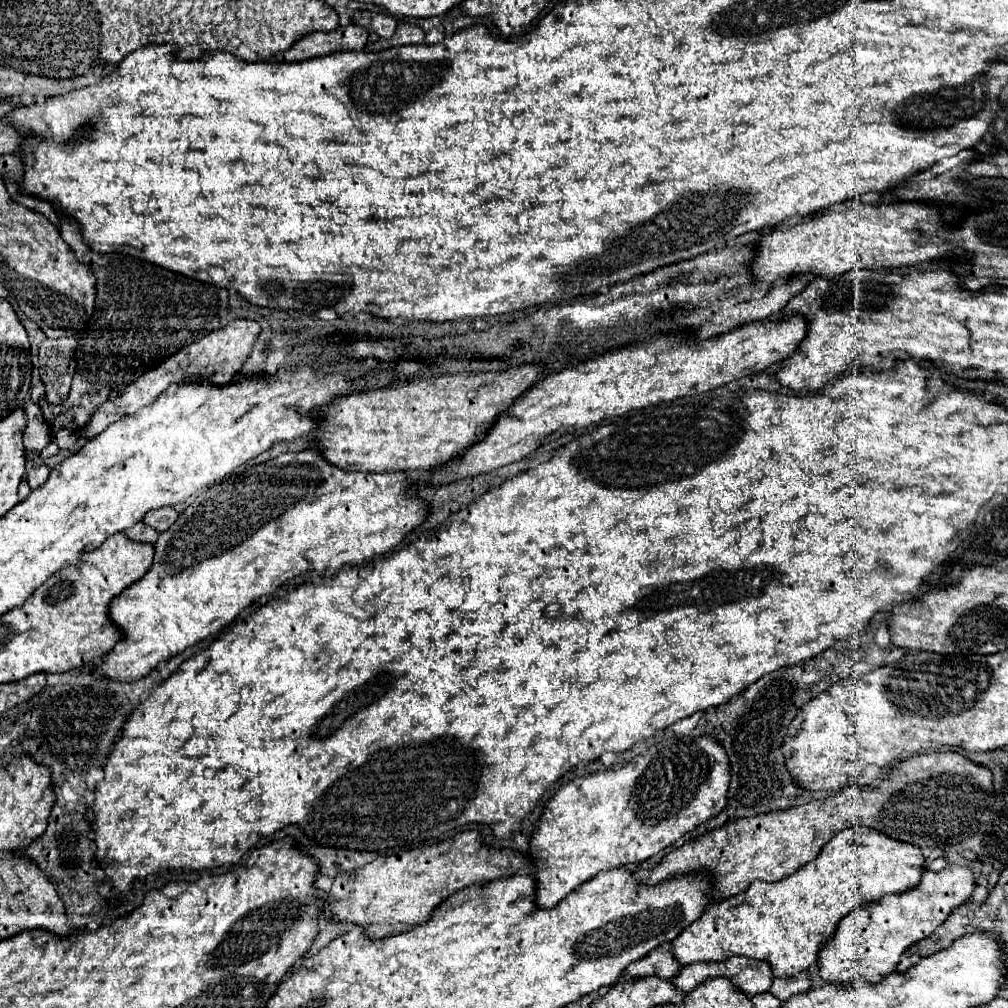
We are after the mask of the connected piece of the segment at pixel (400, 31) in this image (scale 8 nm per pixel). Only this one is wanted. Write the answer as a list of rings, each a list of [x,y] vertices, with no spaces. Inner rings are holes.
[[[399,24],[393,38],[381,40],[381,42],[383,42],[383,48],[405,46],[405,44],[423,44],[425,42],[425,32],[415,24]]]

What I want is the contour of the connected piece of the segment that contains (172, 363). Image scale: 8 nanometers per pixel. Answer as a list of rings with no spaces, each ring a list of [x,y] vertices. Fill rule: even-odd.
[[[235,320],[231,322],[227,328],[223,330],[217,330],[217,332],[211,332],[207,334],[205,338],[201,338],[199,342],[195,344],[189,344],[185,348],[181,348],[179,352],[175,352],[173,356],[169,356],[167,360],[163,360],[159,366],[147,370],[145,374],[141,374],[133,384],[129,384],[125,390],[119,392],[119,398],[117,400],[105,400],[101,402],[97,408],[95,408],[95,414],[91,416],[89,424],[85,428],[81,428],[81,436],[83,438],[93,438],[97,436],[99,432],[103,432],[109,424],[129,416],[129,414],[135,414],[139,408],[143,406],[149,406],[151,402],[157,400],[157,396],[161,392],[165,392],[171,384],[175,382],[183,382],[183,380],[195,380],[195,376],[199,376],[199,380],[207,380],[209,384],[217,384],[217,386],[223,386],[223,384],[229,384],[231,378],[239,372],[239,366],[241,362],[249,356],[257,336],[259,336],[261,328],[257,322],[253,320]]]

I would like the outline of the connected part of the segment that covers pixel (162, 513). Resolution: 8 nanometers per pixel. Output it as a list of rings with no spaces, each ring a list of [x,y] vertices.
[[[167,506],[167,508],[159,508],[159,510],[151,510],[147,512],[147,516],[143,518],[145,524],[149,524],[153,530],[157,532],[165,532],[173,522],[177,520],[177,512],[175,508]]]

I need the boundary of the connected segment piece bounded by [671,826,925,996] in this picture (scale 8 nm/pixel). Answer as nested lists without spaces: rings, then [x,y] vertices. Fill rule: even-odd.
[[[865,826],[841,830],[821,848],[815,860],[795,874],[773,884],[753,882],[743,894],[709,906],[699,920],[671,942],[671,952],[683,966],[671,982],[679,992],[687,994],[705,980],[723,976],[747,996],[767,992],[773,978],[795,976],[815,964],[819,946],[833,936],[843,916],[865,904],[879,902],[885,894],[915,888],[923,874],[923,862],[921,850],[913,844],[891,840]]]

